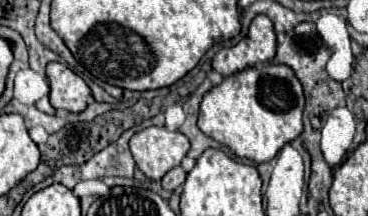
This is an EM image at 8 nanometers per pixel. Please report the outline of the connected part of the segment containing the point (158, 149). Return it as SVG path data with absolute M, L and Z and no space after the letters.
M148 127L140 133L136 133L130 139L130 151L134 155L134 161L138 165L138 169L154 181L160 181L172 167L178 167L182 163L182 159L186 157L186 153L190 151L190 141L186 135L182 135L180 131L168 131L166 127Z

